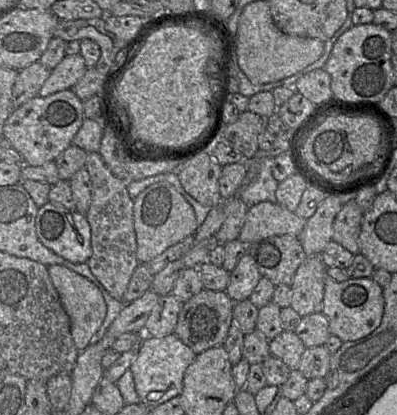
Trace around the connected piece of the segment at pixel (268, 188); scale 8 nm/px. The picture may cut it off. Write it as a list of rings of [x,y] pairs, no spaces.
[[[269,156],[263,164],[263,171],[258,182],[245,194],[240,201],[242,211],[258,203],[269,203],[272,206],[277,206],[276,188],[278,180],[273,172],[274,156]]]

